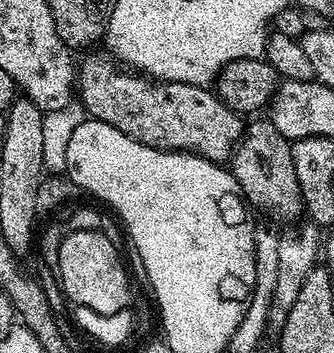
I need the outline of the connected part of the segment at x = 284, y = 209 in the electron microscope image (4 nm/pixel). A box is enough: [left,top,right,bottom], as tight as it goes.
[230,119,302,221]

